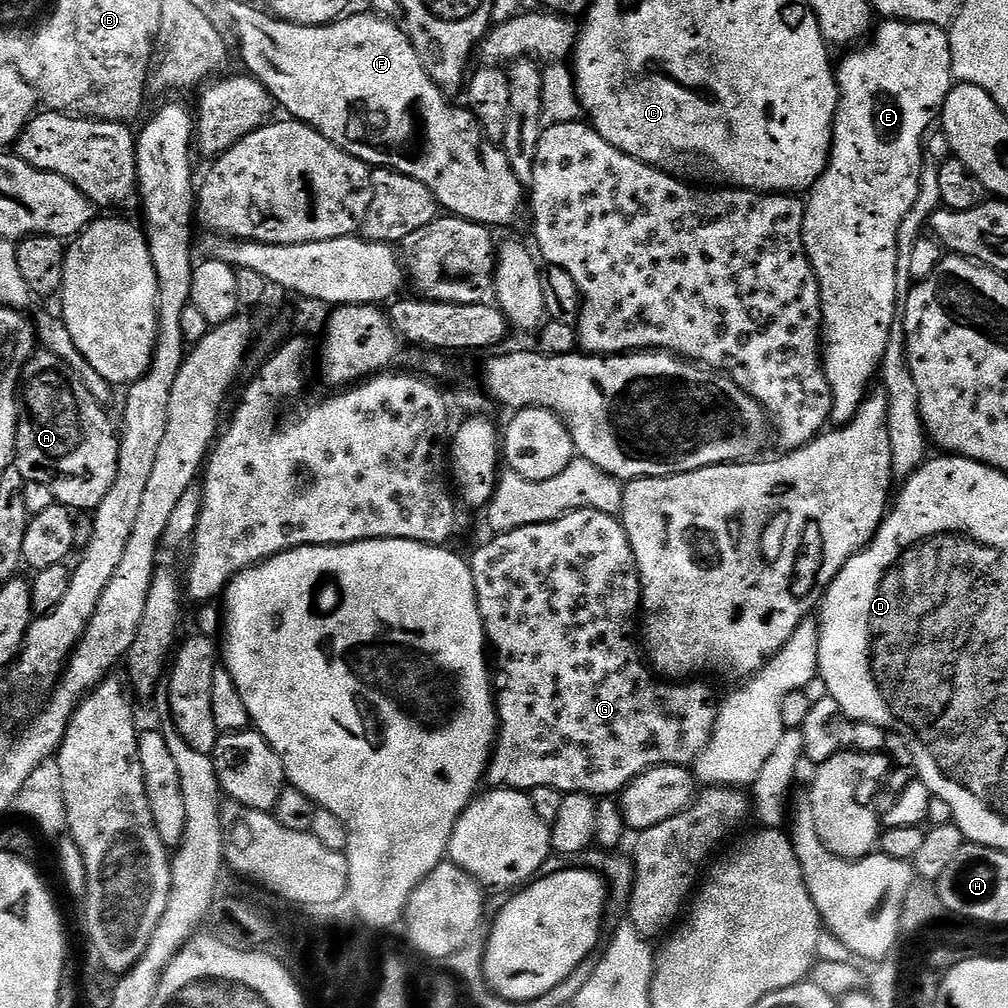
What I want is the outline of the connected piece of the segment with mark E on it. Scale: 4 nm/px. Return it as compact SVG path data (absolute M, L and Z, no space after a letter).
M885 19L877 23L874 28L872 44L857 47L849 51L849 56L835 69L836 82L840 85L840 101L836 112L836 121L832 127L832 153L828 159L826 170L820 175L819 180L812 185L806 196L804 205L804 245L808 261L812 269L816 271L818 286L820 287L820 319L822 321L822 363L826 382L830 386L832 395L832 414L830 417L833 425L848 424L858 414L862 402L874 381L877 379L882 362L882 354L886 354L886 342L890 342L890 330L898 320L898 293L896 291L896 263L902 251L902 245L896 239L900 236L900 227L904 219L912 212L912 207L920 200L920 175L924 172L924 160L926 161L925 137L929 135L932 120L937 119L938 113L943 109L946 98L950 94L954 83L952 75L952 59L950 58L950 42L948 32L933 24L911 24L905 20Z

